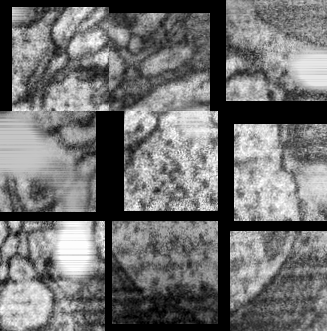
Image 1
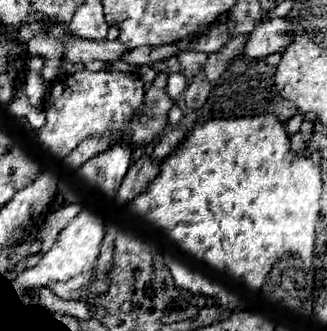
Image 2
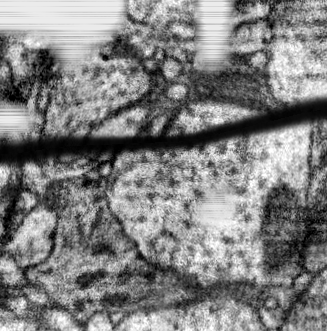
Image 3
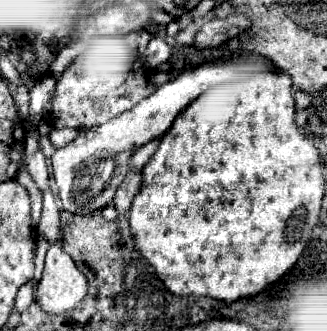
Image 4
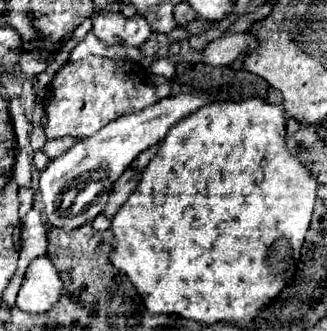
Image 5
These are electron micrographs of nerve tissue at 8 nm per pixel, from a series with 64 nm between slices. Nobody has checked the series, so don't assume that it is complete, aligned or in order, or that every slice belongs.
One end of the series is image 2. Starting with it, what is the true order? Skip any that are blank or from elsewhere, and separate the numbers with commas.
2, 3, 5, 4, 1

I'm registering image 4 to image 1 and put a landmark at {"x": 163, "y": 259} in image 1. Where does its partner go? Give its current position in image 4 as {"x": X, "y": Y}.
{"x": 192, "y": 255}

